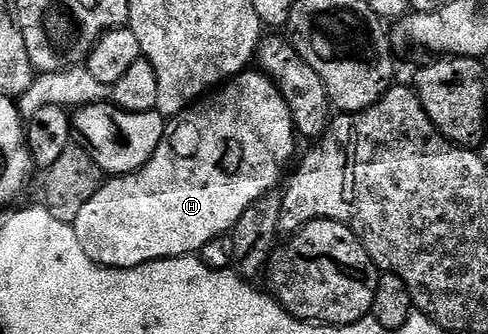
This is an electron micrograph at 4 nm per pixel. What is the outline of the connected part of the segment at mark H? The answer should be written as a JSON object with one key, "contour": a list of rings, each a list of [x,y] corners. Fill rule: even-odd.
{"contour":[[[261,72],[249,73],[238,74],[236,78],[224,83],[216,92],[210,93],[204,100],[190,106],[174,121],[178,122],[174,124],[173,131],[158,144],[154,154],[152,151],[148,155],[147,161],[141,169],[135,170],[133,174],[113,176],[102,181],[101,185],[97,187],[97,191],[91,196],[91,200],[87,200],[87,204],[83,204],[83,208],[79,208],[79,216],[71,225],[73,231],[77,233],[78,240],[81,241],[81,247],[85,249],[87,256],[93,262],[97,262],[101,266],[110,266],[113,270],[126,270],[164,258],[187,258],[196,255],[198,253],[196,244],[193,242],[181,243],[181,238],[206,238],[207,241],[213,242],[220,234],[228,235],[236,221],[243,216],[243,212],[247,211],[247,208],[251,208],[261,198],[277,190],[275,188],[277,181],[281,178],[281,169],[288,164],[289,157],[293,154],[294,126],[289,114],[289,107],[279,95],[273,80]],[[149,238],[161,238],[157,250],[151,251],[150,254]]]}

